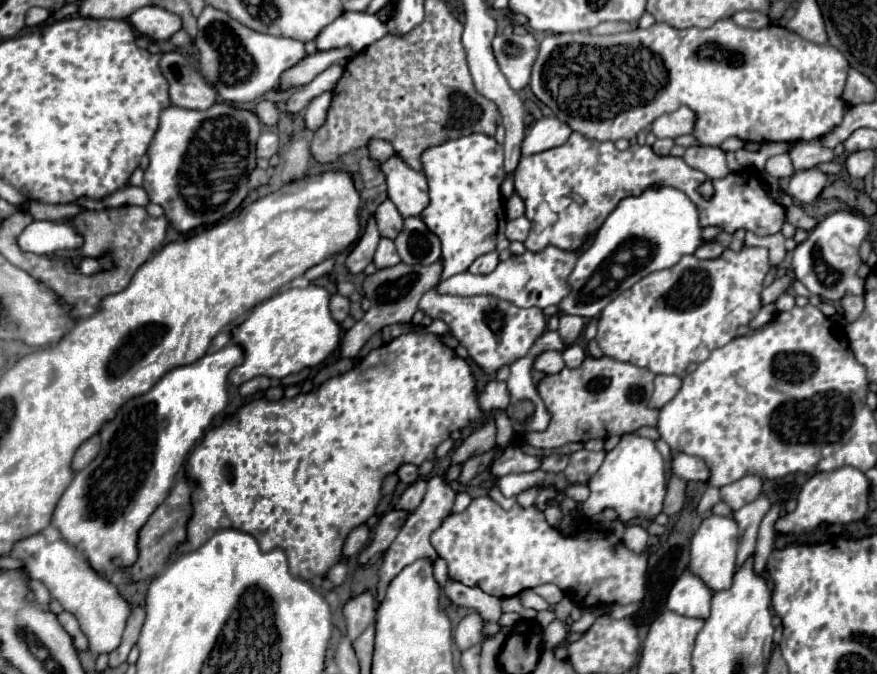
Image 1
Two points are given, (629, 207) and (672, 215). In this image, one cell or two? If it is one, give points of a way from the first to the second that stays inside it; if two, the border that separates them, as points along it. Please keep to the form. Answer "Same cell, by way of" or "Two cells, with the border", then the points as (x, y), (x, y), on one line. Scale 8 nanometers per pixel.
Same cell, by way of (649, 222)

